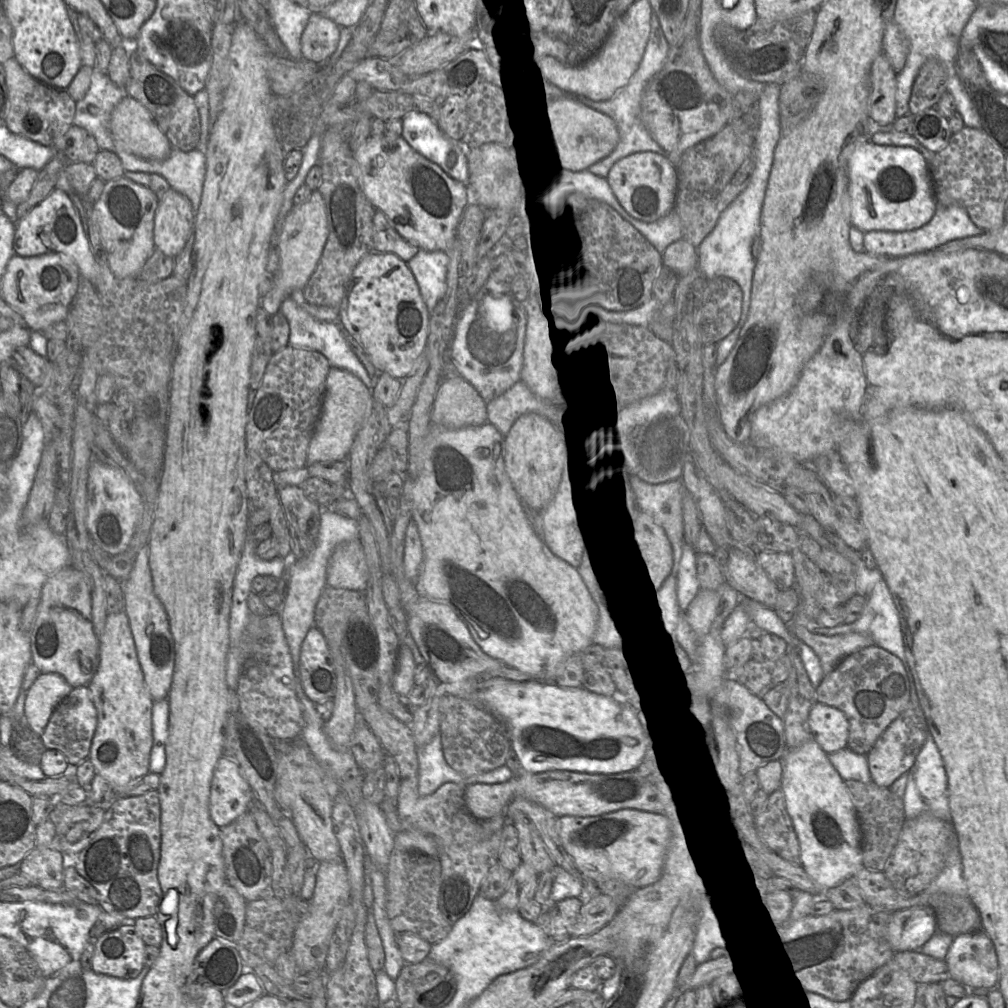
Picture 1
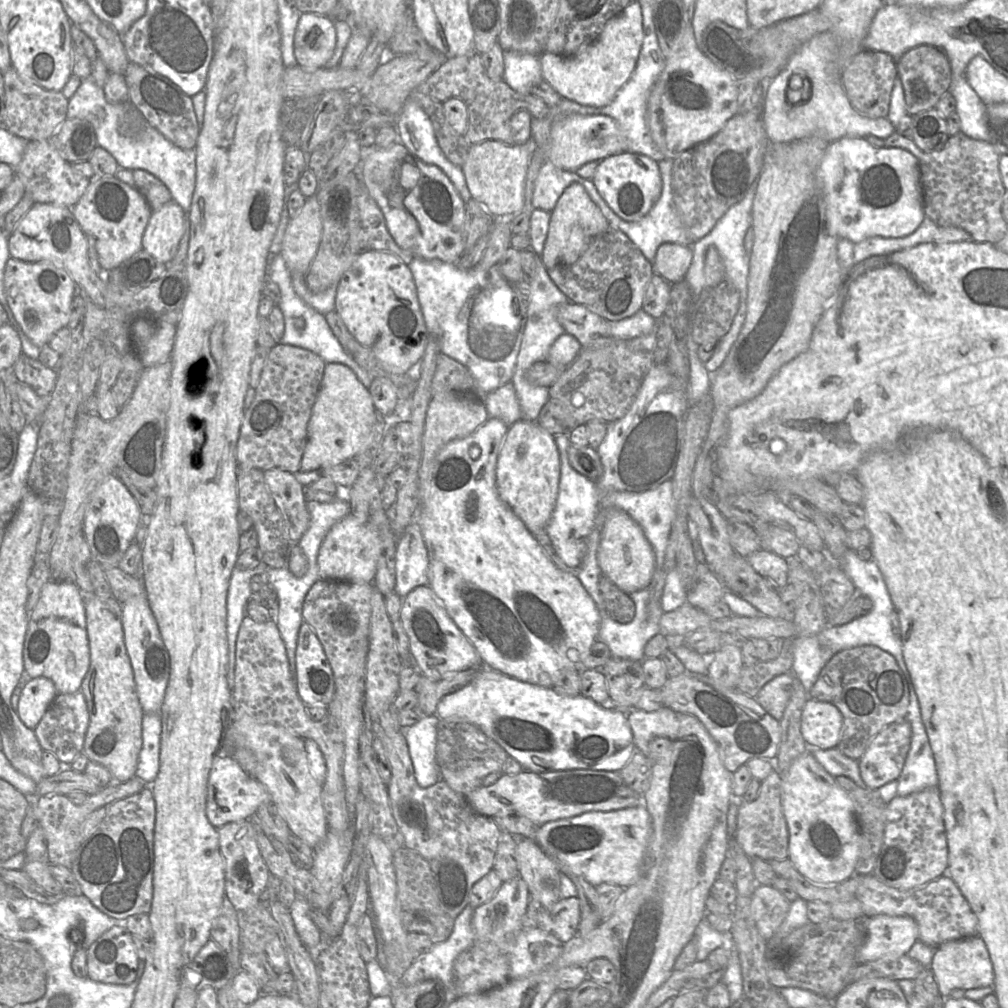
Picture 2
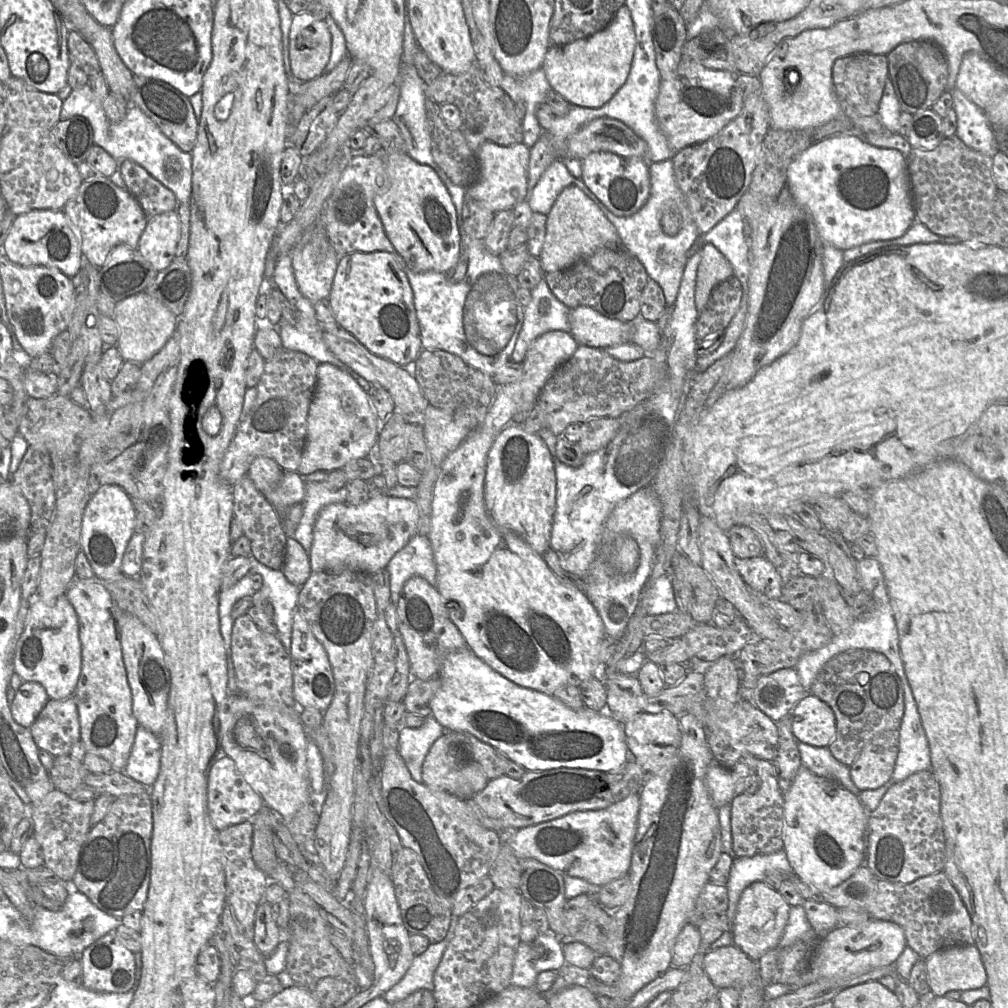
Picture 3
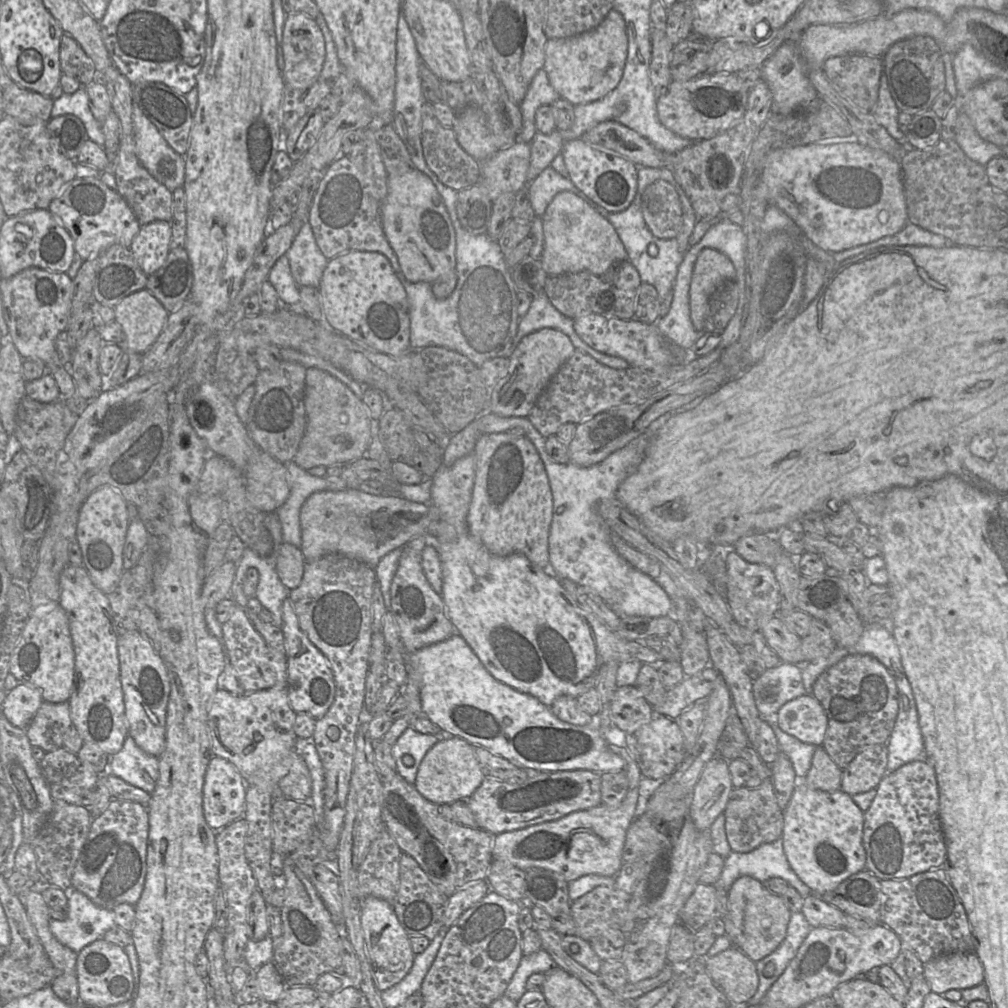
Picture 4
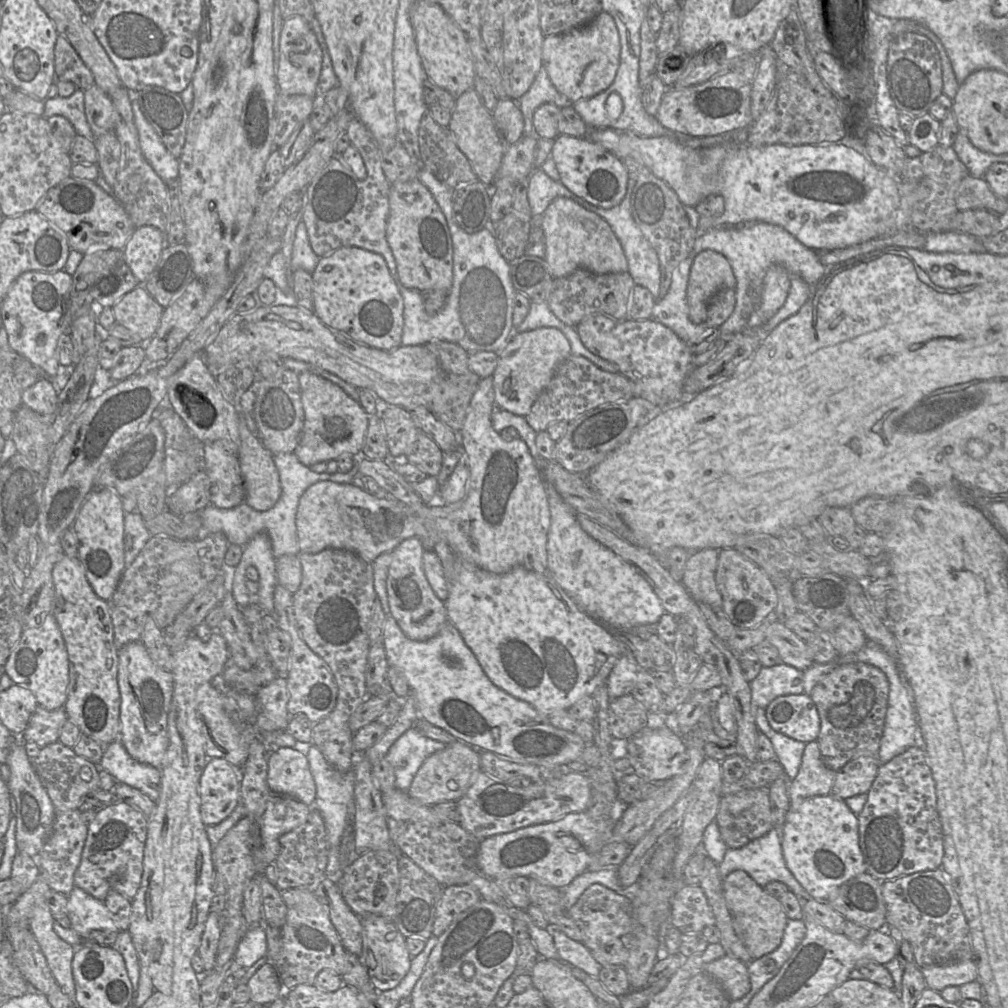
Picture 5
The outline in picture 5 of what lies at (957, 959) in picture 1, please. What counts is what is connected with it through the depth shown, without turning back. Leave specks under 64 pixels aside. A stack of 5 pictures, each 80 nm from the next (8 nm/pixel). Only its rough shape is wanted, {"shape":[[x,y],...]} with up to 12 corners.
{"shape":[[976,960],[920,968],[928,988],[942,991],[978,980]]}

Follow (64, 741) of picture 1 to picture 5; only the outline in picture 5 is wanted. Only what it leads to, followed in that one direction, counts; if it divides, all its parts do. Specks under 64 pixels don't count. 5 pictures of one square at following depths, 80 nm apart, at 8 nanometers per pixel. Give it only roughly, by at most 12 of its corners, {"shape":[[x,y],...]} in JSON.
{"shape":[[37,706],[21,737],[40,747],[57,742],[63,707]]}

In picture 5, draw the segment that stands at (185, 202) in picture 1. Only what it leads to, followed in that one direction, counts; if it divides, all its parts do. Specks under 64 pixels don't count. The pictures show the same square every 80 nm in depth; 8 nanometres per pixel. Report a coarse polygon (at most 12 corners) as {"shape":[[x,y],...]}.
{"shape":[[136,228],[122,250],[140,285],[155,270],[166,234]]}

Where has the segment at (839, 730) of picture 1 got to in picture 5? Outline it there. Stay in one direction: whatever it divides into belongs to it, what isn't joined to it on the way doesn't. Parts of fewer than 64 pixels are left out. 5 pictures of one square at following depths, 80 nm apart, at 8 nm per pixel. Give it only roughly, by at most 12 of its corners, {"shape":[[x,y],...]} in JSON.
{"shape":[[804,693],[765,708],[770,726],[805,743],[817,741],[820,716]]}

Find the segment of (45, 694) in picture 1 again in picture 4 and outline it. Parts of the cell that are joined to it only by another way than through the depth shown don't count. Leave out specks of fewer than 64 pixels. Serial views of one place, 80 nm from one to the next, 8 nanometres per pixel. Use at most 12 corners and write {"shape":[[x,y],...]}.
{"shape":[[21,683],[1,710],[26,729],[42,702],[38,688]]}

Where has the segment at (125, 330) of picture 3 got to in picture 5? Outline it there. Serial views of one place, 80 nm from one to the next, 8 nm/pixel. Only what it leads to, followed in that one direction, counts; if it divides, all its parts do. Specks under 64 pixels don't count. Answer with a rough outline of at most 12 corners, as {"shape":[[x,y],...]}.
{"shape":[[143,285],[112,306],[115,322],[144,343],[163,310]]}

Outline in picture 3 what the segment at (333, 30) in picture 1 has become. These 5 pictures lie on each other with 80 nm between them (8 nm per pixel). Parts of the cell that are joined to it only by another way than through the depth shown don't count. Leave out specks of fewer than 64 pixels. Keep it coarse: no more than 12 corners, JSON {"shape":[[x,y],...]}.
{"shape":[[295,14],[291,77],[310,81],[329,61],[325,20]]}

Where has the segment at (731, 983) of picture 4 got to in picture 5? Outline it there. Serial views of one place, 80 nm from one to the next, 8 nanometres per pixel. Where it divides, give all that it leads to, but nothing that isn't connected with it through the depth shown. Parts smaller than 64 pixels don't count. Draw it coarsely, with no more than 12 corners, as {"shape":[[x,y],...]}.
{"shape":[[724,955],[703,970],[731,1001],[751,989],[747,964]]}

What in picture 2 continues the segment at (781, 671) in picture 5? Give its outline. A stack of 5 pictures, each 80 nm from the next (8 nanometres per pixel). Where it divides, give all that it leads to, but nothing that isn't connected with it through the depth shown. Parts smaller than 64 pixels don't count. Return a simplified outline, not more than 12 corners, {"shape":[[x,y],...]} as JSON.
{"shape":[[792,672],[774,677],[755,697],[780,721],[792,694]]}

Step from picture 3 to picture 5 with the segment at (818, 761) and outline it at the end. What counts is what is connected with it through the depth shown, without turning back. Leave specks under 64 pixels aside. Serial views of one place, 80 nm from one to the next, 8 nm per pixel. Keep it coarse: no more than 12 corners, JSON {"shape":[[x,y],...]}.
{"shape":[[754,707],[760,732],[772,742],[785,776],[799,772],[807,743],[776,732],[765,709]]}

